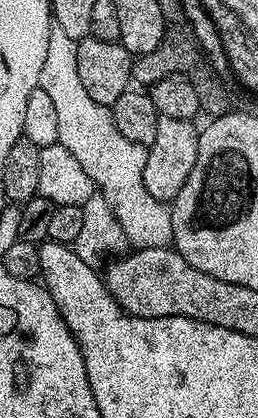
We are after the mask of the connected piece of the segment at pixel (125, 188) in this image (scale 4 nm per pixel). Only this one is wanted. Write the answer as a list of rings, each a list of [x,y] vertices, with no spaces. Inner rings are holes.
[[[53,27],[46,43],[46,63],[42,63],[39,88],[50,95],[58,118],[58,143],[78,159],[82,171],[90,175],[99,196],[106,199],[114,219],[124,232],[127,244],[133,250],[166,249],[172,245],[172,211],[165,202],[154,199],[146,191],[144,168],[148,151],[145,146],[130,143],[114,127],[112,110],[107,105],[94,103],[78,79],[76,42],[66,31]]]

